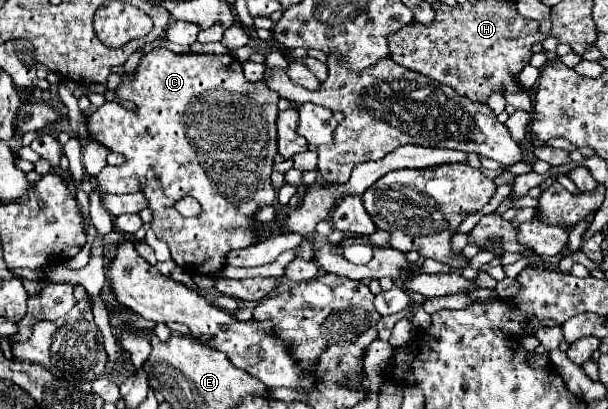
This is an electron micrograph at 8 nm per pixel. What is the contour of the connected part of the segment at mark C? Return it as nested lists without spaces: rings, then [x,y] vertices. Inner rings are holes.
[[[161,48],[161,50],[153,50],[149,54],[145,54],[139,62],[139,68],[131,74],[123,74],[121,76],[121,84],[117,86],[117,92],[115,92],[115,100],[113,102],[107,102],[103,104],[93,116],[87,118],[87,126],[89,126],[89,136],[97,142],[101,142],[103,146],[107,146],[109,150],[113,152],[119,152],[125,156],[125,164],[121,166],[105,166],[95,178],[97,178],[97,184],[101,188],[101,192],[107,192],[107,194],[131,194],[131,192],[143,192],[145,198],[149,200],[149,208],[153,210],[153,222],[151,222],[151,228],[155,232],[155,236],[163,242],[169,244],[169,250],[171,250],[171,256],[173,260],[177,262],[177,266],[181,266],[185,272],[189,274],[201,274],[201,276],[211,276],[215,278],[215,288],[225,294],[225,296],[233,296],[233,298],[239,298],[239,300],[245,300],[245,302],[259,302],[263,298],[267,298],[267,294],[271,294],[285,278],[261,278],[261,276],[255,276],[255,278],[243,278],[243,280],[231,280],[231,278],[223,278],[223,268],[227,266],[227,254],[231,250],[237,250],[237,248],[247,248],[251,244],[255,244],[259,238],[261,238],[261,228],[255,226],[255,220],[251,216],[255,216],[255,212],[267,204],[273,204],[277,200],[277,192],[275,188],[271,186],[271,170],[273,170],[273,156],[277,154],[277,102],[279,102],[279,94],[277,92],[271,92],[271,88],[267,88],[267,84],[263,84],[263,80],[259,82],[249,82],[245,76],[243,76],[243,68],[241,68],[241,62],[231,56],[231,54],[223,54],[223,56],[211,56],[211,54],[193,54],[193,52],[187,52],[187,54],[175,54],[167,48]],[[119,98],[127,98],[127,100],[133,100],[137,104],[137,112],[135,114],[129,114],[127,110],[119,108]],[[183,196],[193,196],[201,206],[203,206],[203,212],[201,216],[197,218],[185,218],[181,216],[177,210],[175,210],[175,202],[181,200]]]

